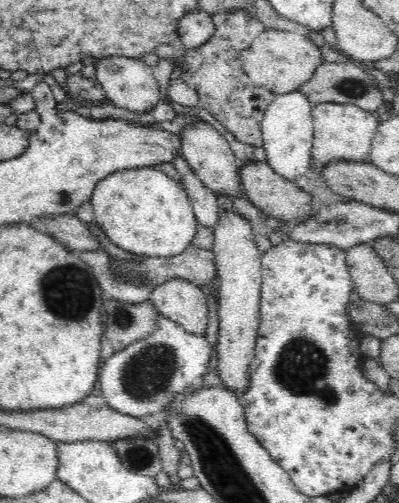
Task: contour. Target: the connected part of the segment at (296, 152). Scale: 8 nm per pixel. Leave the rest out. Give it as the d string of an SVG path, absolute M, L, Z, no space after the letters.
M294 91L275 95L274 100L264 113L261 122L261 135L266 152L266 162L276 174L284 179L295 182L298 176L309 174L314 138L312 108L313 105L306 95L300 91Z

